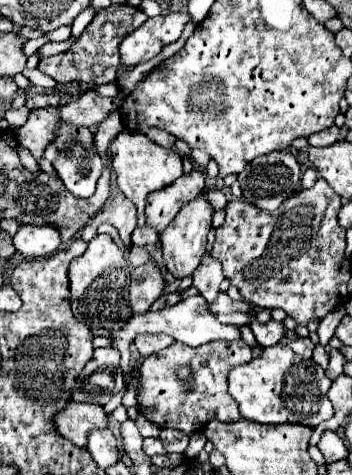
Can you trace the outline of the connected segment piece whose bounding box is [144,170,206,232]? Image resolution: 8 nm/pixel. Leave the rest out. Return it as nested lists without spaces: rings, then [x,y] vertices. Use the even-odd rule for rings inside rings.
[[[194,170],[190,176],[180,176],[176,182],[172,182],[168,188],[156,190],[148,194],[146,200],[146,226],[164,232],[164,228],[170,224],[170,220],[176,216],[176,212],[196,196],[206,186],[206,178],[202,172]]]

